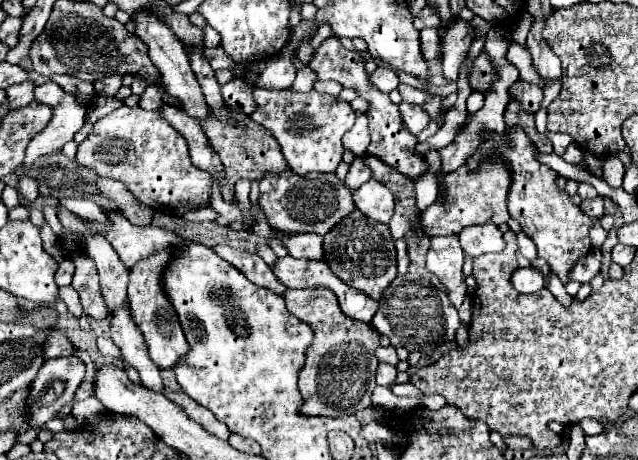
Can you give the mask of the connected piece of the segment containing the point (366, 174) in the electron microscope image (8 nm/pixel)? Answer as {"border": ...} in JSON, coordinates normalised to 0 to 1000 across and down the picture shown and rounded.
{"border":[[[577,335],[558,339],[555,352],[552,352],[552,361],[549,361],[549,374],[545,374],[545,383],[542,383],[542,400],[545,400],[545,409],[552,409],[552,413],[564,409],[564,400],[571,400],[571,396],[583,383],[583,370],[574,361],[574,339],[577,339]]]}

